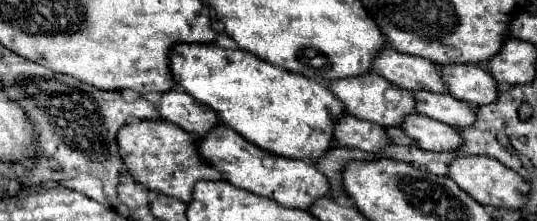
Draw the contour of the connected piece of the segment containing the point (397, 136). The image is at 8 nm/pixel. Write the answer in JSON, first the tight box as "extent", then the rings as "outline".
{"extent":[388,127,415,146],"outline":[[[389,127],[388,134],[393,144],[404,146],[415,145],[413,139],[407,136],[400,127]]]}

